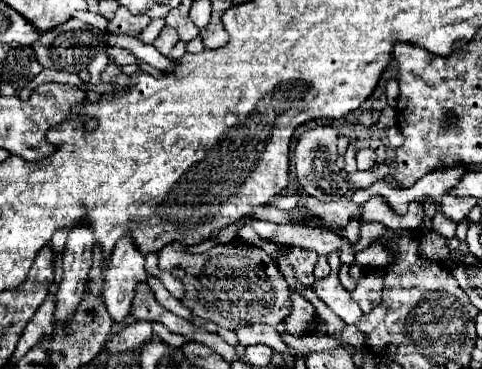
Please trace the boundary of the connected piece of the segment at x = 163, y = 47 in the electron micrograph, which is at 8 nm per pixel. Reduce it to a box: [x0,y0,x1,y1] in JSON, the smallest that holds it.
[153,26,179,56]

